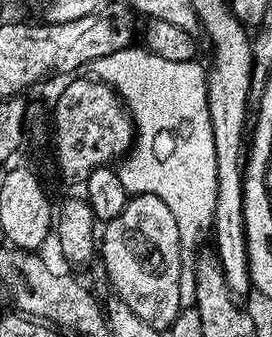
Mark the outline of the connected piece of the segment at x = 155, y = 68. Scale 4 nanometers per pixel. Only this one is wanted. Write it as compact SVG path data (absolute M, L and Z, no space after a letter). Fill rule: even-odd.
M129 47L122 51L114 51L114 55L106 55L102 59L93 61L90 66L91 72L95 74L99 80L119 93L121 101L123 101L128 109L128 114L132 116L134 126L132 148L128 150L126 156L118 165L118 172L122 179L122 187L126 187L126 191L129 195L156 195L158 199L162 199L162 203L166 203L166 207L170 207L170 212L174 215L174 223L178 223L181 250L188 251L188 249L196 248L196 250L199 250L201 248L201 246L199 247L200 240L202 240L204 236L207 238L212 228L214 205L218 199L218 163L216 162L216 155L214 153L214 131L210 127L206 69L203 64L200 66L200 61L196 59L188 62L171 62L170 59L159 57L159 55L149 51L147 48L136 48L137 47Z

